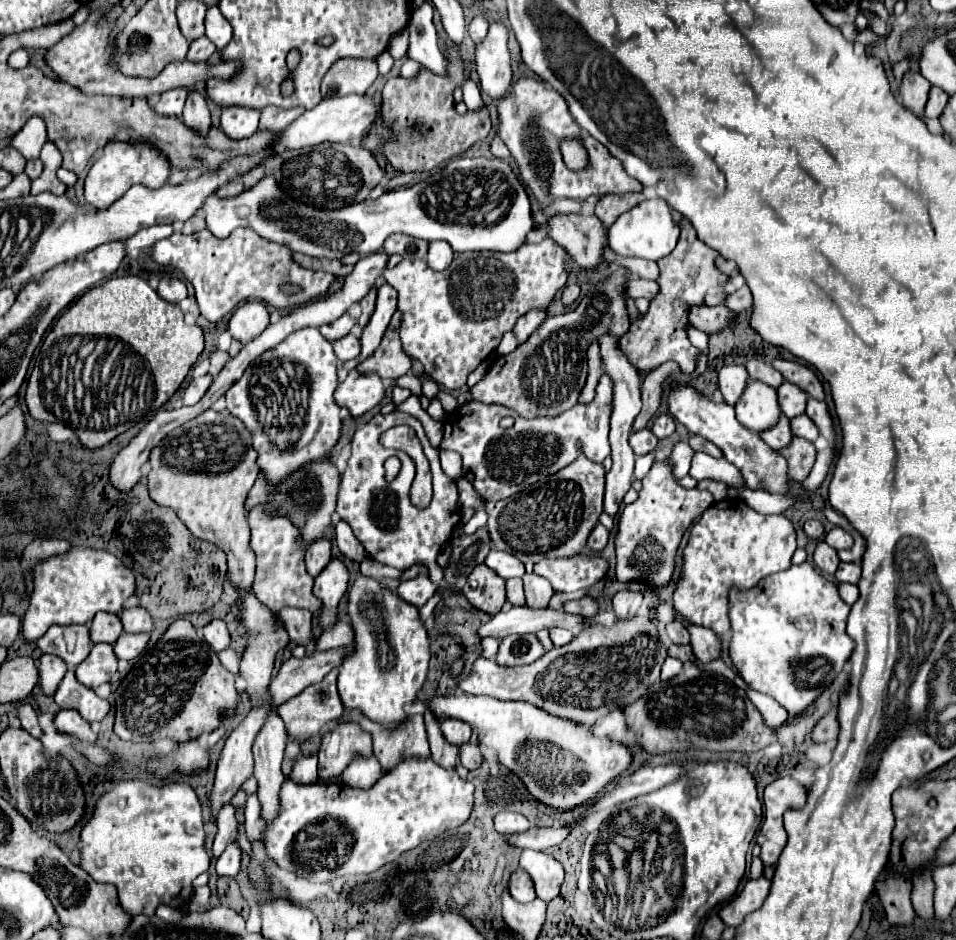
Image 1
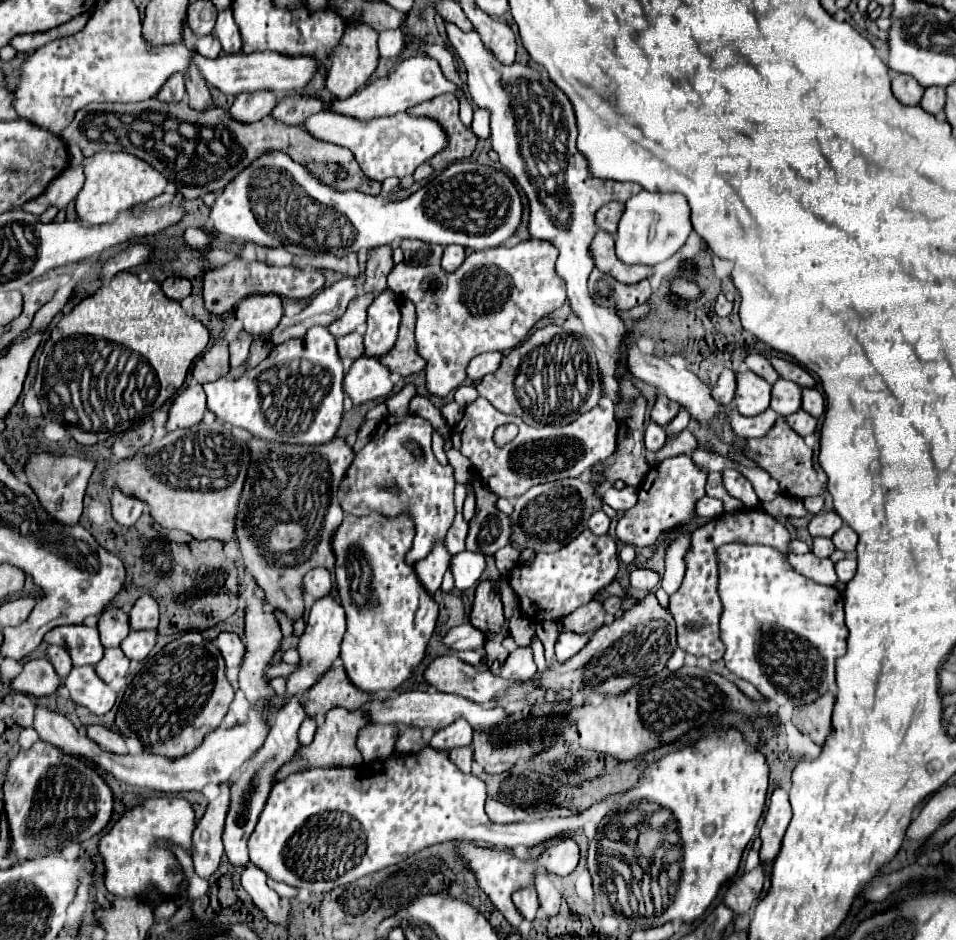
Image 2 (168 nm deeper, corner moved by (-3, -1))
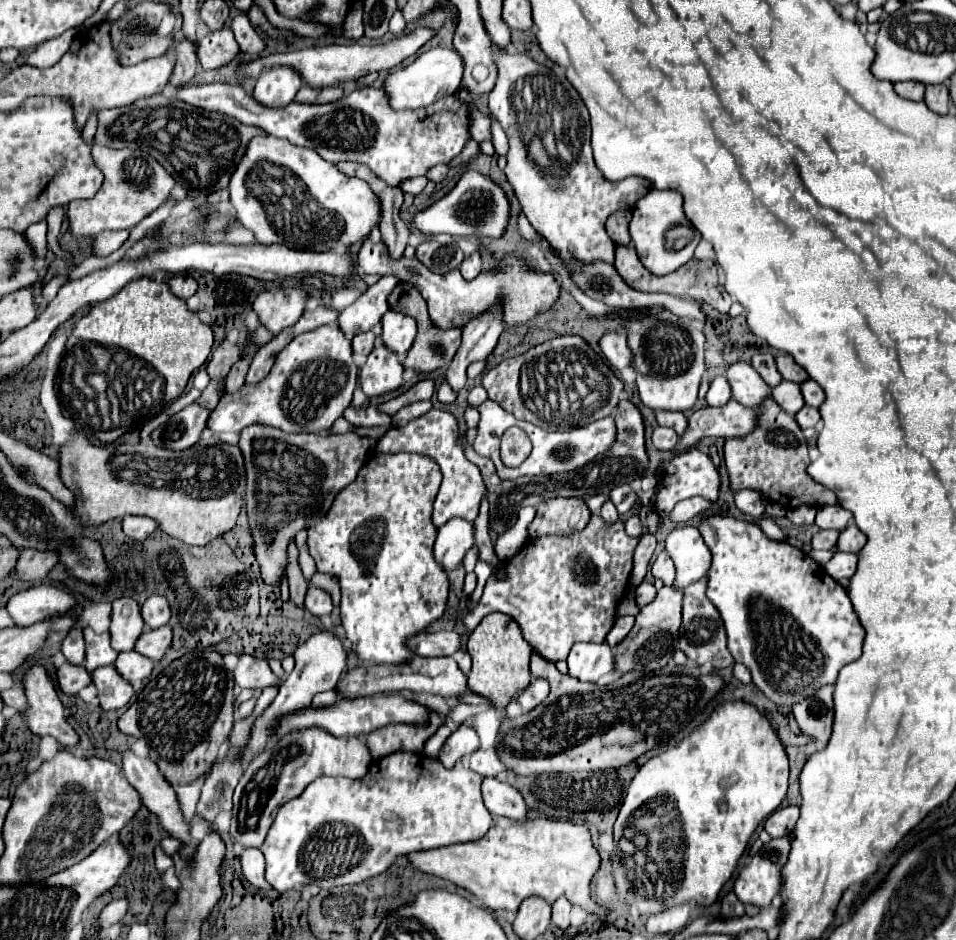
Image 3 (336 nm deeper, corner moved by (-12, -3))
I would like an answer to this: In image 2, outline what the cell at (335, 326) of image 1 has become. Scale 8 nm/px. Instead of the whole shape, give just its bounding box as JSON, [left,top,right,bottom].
[328,293,374,337]

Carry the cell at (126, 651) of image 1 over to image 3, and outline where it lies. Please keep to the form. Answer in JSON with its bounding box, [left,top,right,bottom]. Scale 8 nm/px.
[135,625,173,661]

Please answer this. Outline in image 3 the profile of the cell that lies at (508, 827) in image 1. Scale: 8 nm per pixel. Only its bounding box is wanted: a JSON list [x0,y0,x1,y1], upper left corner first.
[481,777,527,821]

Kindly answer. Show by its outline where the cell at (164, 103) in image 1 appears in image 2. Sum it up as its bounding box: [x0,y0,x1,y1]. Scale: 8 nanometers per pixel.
[158,75,186,103]

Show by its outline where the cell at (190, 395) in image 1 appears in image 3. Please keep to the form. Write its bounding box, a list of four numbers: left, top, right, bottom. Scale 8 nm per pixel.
[151,403,209,451]

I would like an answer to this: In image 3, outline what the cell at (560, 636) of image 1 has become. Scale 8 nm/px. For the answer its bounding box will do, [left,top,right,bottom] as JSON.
[567,643,613,681]

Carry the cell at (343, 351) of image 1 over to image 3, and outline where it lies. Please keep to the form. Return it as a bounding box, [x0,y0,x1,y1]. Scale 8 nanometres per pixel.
[353,331,375,355]

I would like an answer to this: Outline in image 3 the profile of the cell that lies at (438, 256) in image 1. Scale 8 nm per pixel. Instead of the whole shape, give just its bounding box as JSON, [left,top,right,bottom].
[459,251,481,279]

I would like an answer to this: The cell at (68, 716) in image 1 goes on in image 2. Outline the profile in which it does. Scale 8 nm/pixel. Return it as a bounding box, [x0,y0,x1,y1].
[86,725,128,755]

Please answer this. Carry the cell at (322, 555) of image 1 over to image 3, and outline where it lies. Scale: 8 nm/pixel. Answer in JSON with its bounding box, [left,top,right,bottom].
[305,587,333,615]

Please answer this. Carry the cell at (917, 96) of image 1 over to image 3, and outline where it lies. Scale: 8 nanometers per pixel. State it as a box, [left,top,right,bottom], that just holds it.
[895,81,925,101]

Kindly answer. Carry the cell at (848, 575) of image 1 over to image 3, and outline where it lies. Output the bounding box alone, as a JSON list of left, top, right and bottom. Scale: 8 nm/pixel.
[825,551,857,579]

